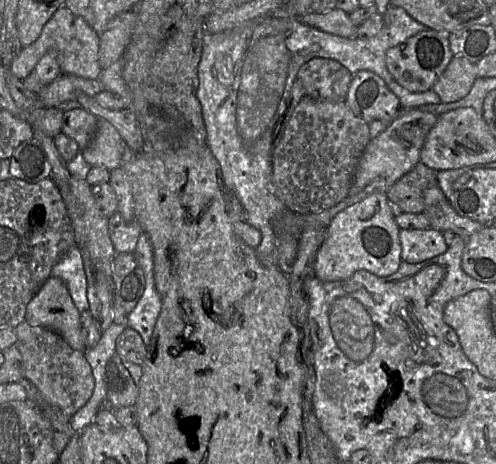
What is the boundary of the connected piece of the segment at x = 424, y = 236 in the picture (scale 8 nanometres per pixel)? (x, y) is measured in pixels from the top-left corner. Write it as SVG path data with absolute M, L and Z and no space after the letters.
M434 228L400 229L401 259L420 263L445 253L449 246L443 233Z

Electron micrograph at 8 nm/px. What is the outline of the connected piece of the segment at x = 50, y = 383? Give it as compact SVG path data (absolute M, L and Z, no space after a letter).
M26 321L14 327L15 346L22 357L23 378L31 382L51 406L71 418L91 398L94 377L85 353L72 349L55 331L30 326Z

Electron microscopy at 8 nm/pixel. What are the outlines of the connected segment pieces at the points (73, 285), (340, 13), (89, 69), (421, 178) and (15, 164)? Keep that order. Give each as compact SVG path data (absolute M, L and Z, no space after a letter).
M74 245L67 254L58 261L51 271L51 276L60 278L65 283L80 313L89 309L87 278L82 253L77 245Z
M337 7L328 12L304 14L300 20L309 26L337 36L357 37L358 27L353 24L348 13Z
M64 6L59 7L46 22L40 36L29 46L22 48L13 61L10 72L20 80L25 79L35 69L39 60L50 50L56 52L62 74L97 79L102 71L99 64L98 33L82 16L72 14Z
M420 161L396 181L386 194L403 212L418 214L424 212L424 191L435 185L438 185L437 171Z
M34 137L14 150L9 170L12 177L29 183L51 178L51 164L41 142Z

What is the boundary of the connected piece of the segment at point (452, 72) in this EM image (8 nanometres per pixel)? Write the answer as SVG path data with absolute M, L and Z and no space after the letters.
M453 57L441 77L435 82L432 89L439 95L441 102L451 103L466 97L477 79L476 64L465 58Z

